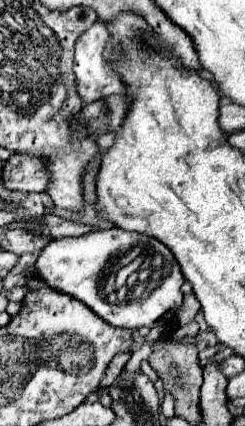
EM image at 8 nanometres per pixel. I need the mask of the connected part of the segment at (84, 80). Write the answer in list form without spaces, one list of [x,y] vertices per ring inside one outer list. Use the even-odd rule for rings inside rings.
[[[96,22],[84,32],[74,46],[74,76],[76,92],[84,104],[104,100],[110,94],[120,94],[122,82],[112,70],[112,64],[104,60],[102,52],[108,40],[108,30],[104,22]]]

